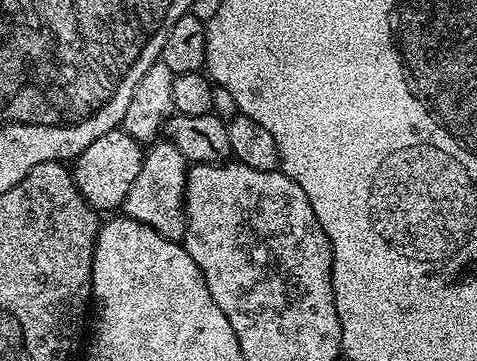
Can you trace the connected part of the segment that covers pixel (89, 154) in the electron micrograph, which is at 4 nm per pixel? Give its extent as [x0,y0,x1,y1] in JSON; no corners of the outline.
[72,129,143,213]

